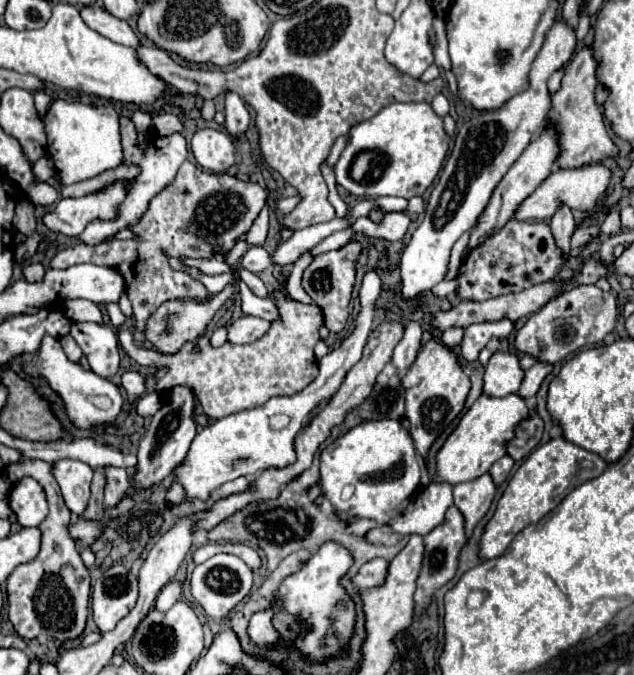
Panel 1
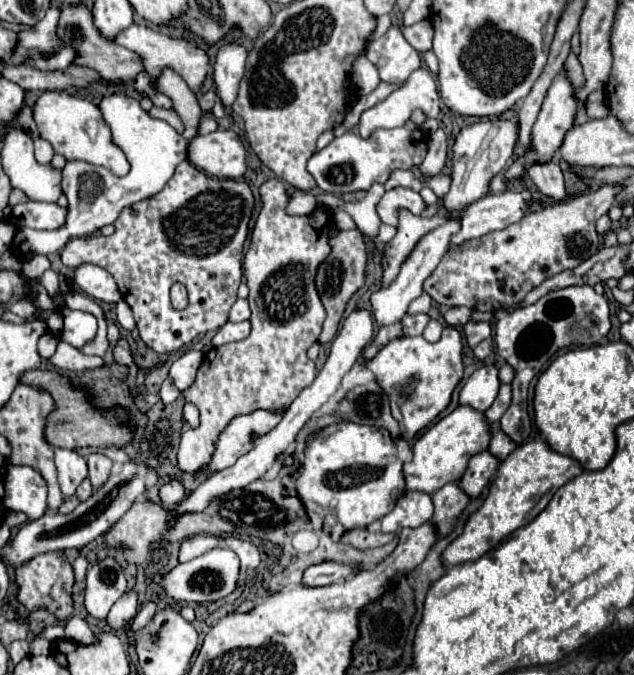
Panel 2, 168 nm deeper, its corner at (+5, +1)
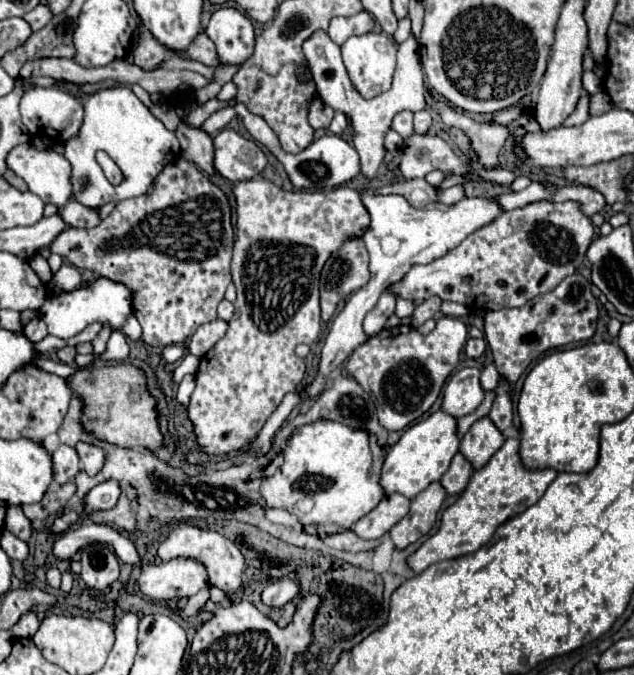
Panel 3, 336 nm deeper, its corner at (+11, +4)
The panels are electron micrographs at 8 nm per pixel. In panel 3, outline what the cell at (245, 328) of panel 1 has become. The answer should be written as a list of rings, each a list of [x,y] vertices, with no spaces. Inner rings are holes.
[[[215,319],[215,321],[201,325],[189,341],[189,353],[203,357],[225,335],[225,331],[227,331],[227,323],[221,319]]]

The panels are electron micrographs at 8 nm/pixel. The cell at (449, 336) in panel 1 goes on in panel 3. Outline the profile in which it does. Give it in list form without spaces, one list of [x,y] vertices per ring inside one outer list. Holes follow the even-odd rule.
[[[443,301],[441,313],[443,313],[443,315],[449,315],[449,317],[467,317],[467,315],[469,315],[469,307],[465,307],[465,305],[461,305],[461,303]]]

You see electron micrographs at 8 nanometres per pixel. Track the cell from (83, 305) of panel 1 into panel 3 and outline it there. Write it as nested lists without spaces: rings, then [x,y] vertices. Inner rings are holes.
[[[35,255],[35,257],[29,261],[29,265],[35,269],[35,273],[41,277],[43,283],[49,283],[49,281],[51,281],[51,269],[49,269],[47,259],[43,259],[41,255]]]

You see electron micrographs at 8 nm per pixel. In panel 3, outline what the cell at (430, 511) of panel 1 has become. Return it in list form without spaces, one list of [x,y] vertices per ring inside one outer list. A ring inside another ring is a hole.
[[[387,495],[381,503],[365,517],[361,517],[351,529],[361,539],[379,539],[383,537],[395,523],[399,523],[409,513],[409,499],[403,495]]]

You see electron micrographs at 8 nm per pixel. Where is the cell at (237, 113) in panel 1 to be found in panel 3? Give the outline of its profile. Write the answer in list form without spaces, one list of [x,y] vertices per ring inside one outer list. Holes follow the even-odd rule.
[[[219,7],[213,11],[205,33],[217,45],[221,63],[241,65],[245,59],[249,59],[249,55],[253,55],[253,25],[249,17],[245,17],[235,7]]]

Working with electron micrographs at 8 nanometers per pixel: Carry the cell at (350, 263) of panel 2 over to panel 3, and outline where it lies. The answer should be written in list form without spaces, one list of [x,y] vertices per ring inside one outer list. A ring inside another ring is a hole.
[[[361,239],[347,241],[335,251],[321,271],[321,317],[329,321],[335,307],[349,293],[369,281],[369,255]]]

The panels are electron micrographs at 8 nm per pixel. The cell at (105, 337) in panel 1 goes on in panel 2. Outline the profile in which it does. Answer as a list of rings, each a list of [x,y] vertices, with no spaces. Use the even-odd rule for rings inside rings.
[[[65,306],[57,308],[47,318],[47,324],[59,340],[65,340],[75,348],[83,348],[87,342],[91,342],[97,336],[95,316],[79,310],[69,310]]]

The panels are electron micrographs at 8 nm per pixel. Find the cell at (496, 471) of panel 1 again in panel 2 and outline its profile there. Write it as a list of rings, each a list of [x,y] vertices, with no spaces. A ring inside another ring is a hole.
[[[495,424],[493,430],[491,430],[491,444],[489,444],[489,452],[497,458],[497,460],[503,460],[507,458],[507,454],[511,454],[515,450],[515,442],[511,442],[501,430],[499,426]]]

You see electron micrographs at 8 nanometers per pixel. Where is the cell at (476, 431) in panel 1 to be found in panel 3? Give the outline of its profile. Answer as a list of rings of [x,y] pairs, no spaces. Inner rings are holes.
[[[435,411],[427,419],[411,425],[405,429],[401,439],[389,449],[385,463],[381,467],[381,487],[389,493],[405,495],[407,499],[413,499],[419,495],[429,483],[439,481],[443,473],[449,469],[449,463],[453,455],[459,451],[459,437],[455,419],[443,411]]]

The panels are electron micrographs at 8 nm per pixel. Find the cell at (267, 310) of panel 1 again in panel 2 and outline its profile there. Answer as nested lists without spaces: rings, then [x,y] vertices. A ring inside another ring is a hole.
[[[237,300],[233,306],[231,306],[231,322],[243,322],[243,320],[249,320],[251,318],[251,310],[249,310],[249,302],[247,300]]]

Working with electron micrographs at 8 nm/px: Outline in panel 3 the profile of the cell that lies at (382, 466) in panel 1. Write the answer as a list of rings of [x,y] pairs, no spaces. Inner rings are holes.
[[[315,421],[309,425],[303,425],[293,431],[293,435],[287,441],[287,447],[283,449],[283,465],[275,471],[275,475],[265,477],[261,481],[261,495],[267,503],[267,507],[273,509],[285,509],[291,515],[299,519],[301,525],[317,525],[323,533],[333,531],[345,531],[351,529],[351,525],[373,511],[377,503],[383,499],[383,489],[379,487],[381,467],[384,463],[383,449],[375,440],[372,434],[361,429],[351,429],[337,421]]]

